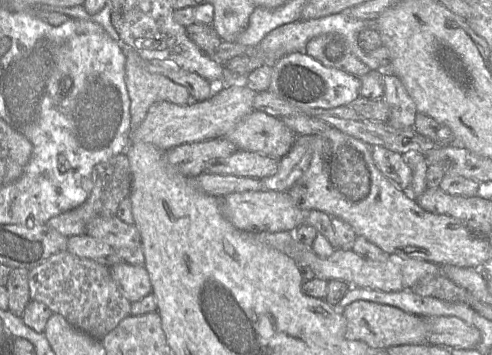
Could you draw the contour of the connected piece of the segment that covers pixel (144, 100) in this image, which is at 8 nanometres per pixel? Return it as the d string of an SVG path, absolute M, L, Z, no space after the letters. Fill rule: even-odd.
M126 58L125 80L130 98L131 129L139 126L145 119L149 108L156 102L167 101L185 105L192 101L189 91L180 84L160 74L150 73Z

